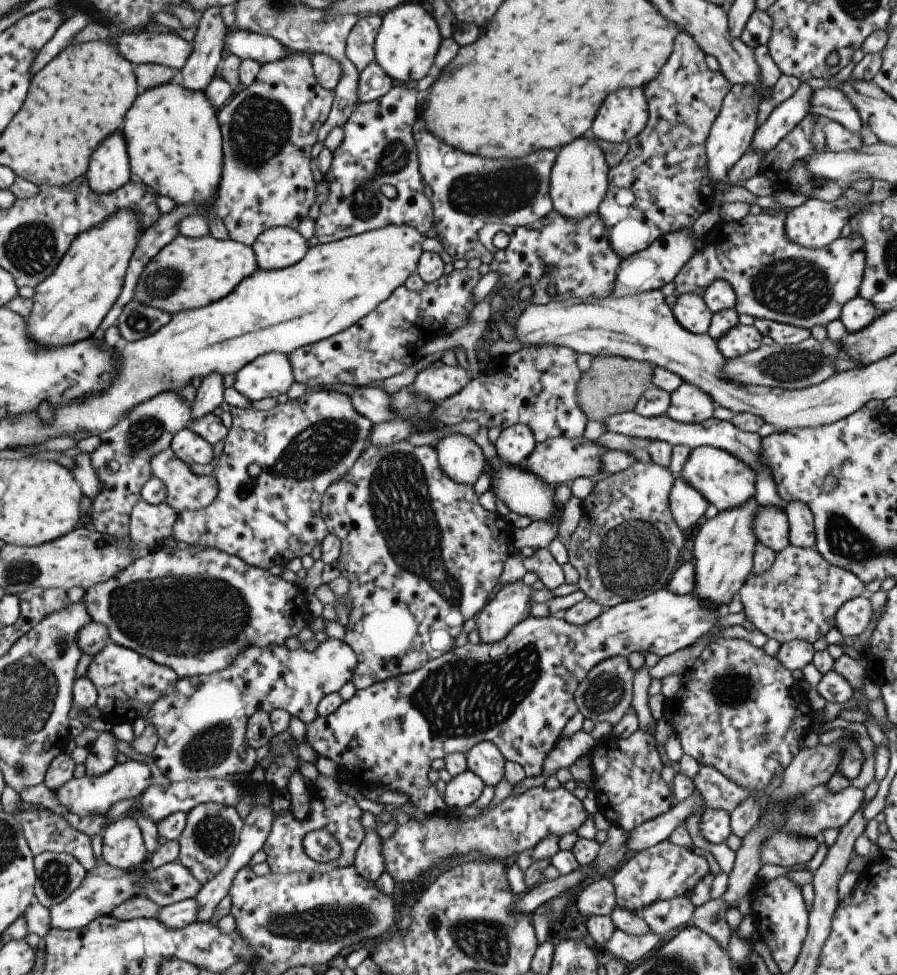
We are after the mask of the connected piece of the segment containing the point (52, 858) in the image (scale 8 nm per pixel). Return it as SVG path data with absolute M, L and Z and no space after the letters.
M45 851L32 857L36 874L34 900L49 908L63 902L80 884L86 870L67 853Z

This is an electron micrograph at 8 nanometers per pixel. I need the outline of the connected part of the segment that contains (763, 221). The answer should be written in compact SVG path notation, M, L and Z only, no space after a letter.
M759 213L745 215L740 220L717 221L707 232L702 245L674 276L674 291L677 298L683 293L702 294L702 290L713 280L727 281L733 289L736 313L754 319L769 319L786 325L810 330L812 326L824 327L840 315L841 307L858 295L859 283L864 271L864 250L859 233L851 231L848 236L837 237L824 247L808 249L791 242L784 231L785 213L769 216Z

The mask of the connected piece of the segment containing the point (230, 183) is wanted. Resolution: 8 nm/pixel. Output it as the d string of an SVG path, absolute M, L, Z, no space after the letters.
M291 52L279 60L263 63L255 80L216 111L221 135L222 173L208 214L222 220L232 241L250 246L262 230L271 227L295 229L307 217L309 206L314 202L315 183L309 169L309 151L319 141L318 130L329 114L334 92L317 84L310 58Z

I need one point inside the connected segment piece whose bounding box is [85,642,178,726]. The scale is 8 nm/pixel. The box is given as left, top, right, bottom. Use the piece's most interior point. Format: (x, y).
(125, 681)

